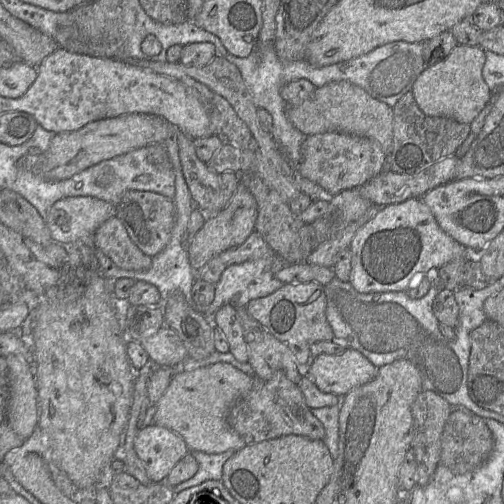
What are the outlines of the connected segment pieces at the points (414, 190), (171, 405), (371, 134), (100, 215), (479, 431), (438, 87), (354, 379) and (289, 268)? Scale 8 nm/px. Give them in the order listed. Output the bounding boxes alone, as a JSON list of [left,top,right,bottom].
[[357,155,458,206],[153,363,256,454],[287,81,393,155],[45,196,117,246],[440,408,494,474],[411,44,492,124],[302,348,378,398],[275,263,336,286]]

